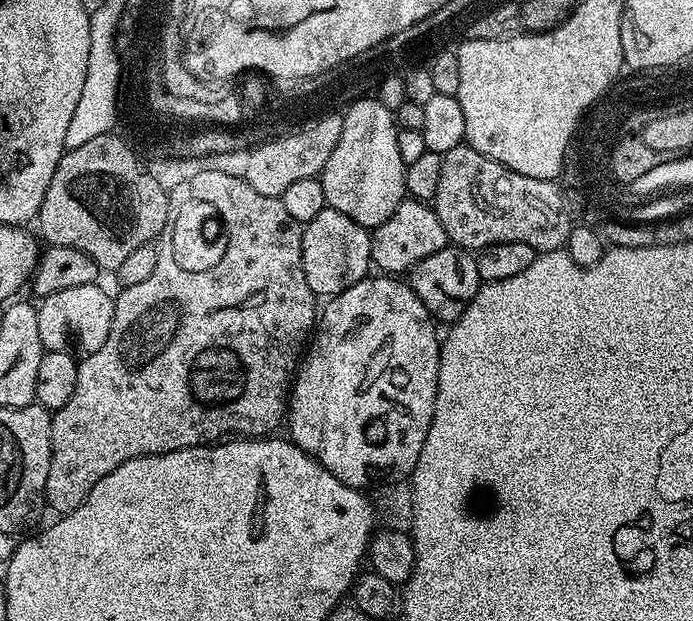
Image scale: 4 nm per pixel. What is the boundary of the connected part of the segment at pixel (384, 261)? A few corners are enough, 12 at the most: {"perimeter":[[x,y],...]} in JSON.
{"perimeter":[[406,198],[371,229],[371,263],[407,273],[450,241],[435,207]]}

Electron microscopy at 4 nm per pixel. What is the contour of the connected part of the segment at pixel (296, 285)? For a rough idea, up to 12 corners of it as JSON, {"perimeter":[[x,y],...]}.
{"perimeter":[[204,168],[52,413],[44,499],[283,425],[318,297]]}

